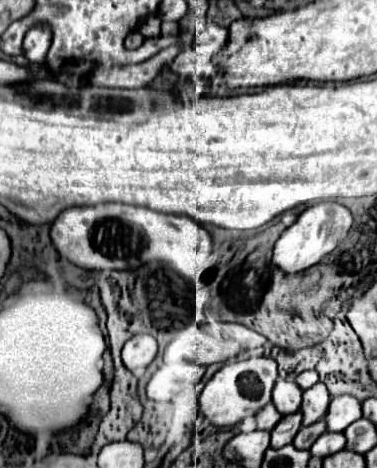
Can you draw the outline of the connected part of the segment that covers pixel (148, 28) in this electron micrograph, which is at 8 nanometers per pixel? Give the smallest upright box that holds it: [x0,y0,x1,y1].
[140,16,160,38]

